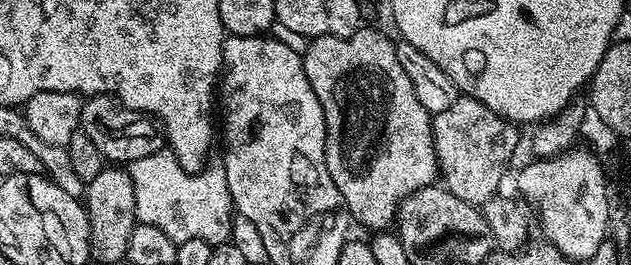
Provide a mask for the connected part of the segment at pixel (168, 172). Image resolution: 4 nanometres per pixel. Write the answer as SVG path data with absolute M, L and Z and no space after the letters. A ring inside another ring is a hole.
M163 149L128 164L127 170L135 185L135 209L138 223L163 229L176 244L192 239L208 243L228 244L235 208L231 189L227 189L227 173L220 162L213 161L194 173L184 171L172 151Z

